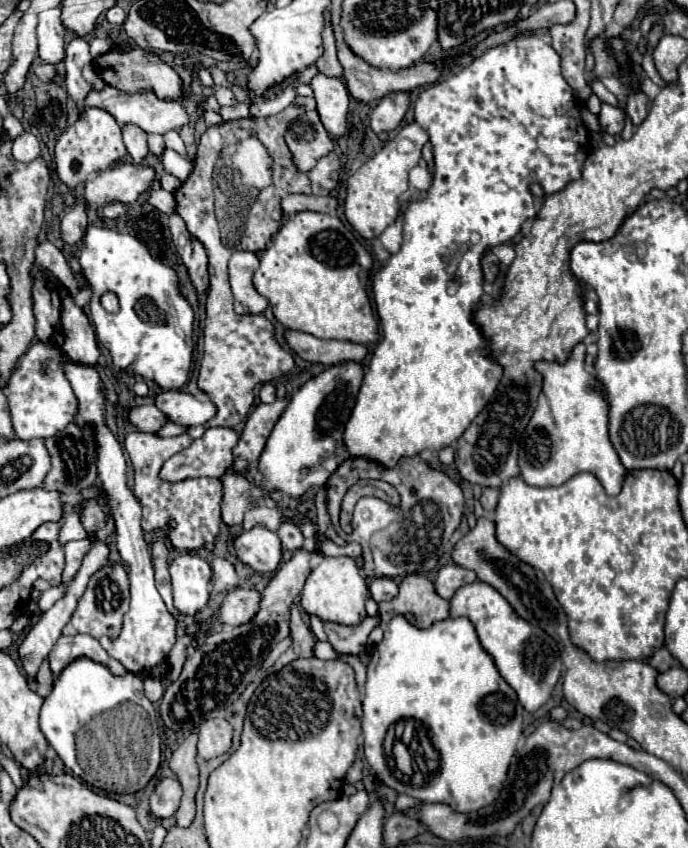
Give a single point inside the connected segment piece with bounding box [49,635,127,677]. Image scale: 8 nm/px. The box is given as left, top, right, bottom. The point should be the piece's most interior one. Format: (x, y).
(67, 649)

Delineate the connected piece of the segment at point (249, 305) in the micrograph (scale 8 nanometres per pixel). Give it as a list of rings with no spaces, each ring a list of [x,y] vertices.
[[[235,251],[229,259],[229,279],[235,297],[235,313],[259,315],[269,307],[269,301],[253,287],[253,273],[259,267],[259,257],[251,251]]]

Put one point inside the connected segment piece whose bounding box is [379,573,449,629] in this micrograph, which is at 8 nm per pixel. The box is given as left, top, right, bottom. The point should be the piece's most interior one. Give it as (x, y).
(417, 600)

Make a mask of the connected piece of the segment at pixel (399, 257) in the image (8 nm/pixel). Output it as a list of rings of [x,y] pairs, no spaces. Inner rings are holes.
[[[535,33],[529,37],[516,36],[505,45],[497,45],[489,51],[485,51],[481,57],[477,57],[471,65],[463,67],[459,73],[445,81],[437,81],[435,85],[423,89],[415,101],[415,121],[427,131],[429,141],[433,143],[433,153],[435,153],[435,171],[433,171],[433,181],[431,187],[425,195],[423,201],[409,203],[405,211],[405,225],[403,225],[403,243],[399,253],[391,255],[387,265],[373,277],[373,297],[377,305],[377,315],[381,319],[381,329],[383,329],[383,339],[377,345],[369,369],[363,377],[361,391],[357,395],[357,403],[353,407],[353,413],[347,421],[345,427],[345,445],[353,457],[367,457],[373,459],[385,467],[393,467],[401,457],[411,457],[417,455],[423,449],[441,449],[451,445],[455,439],[463,435],[463,431],[469,427],[469,423],[479,415],[479,411],[487,405],[491,395],[497,389],[497,383],[501,381],[503,369],[499,363],[491,359],[491,349],[489,341],[485,339],[481,327],[473,321],[473,313],[479,307],[479,299],[483,295],[483,269],[481,269],[481,257],[485,255],[483,251],[497,247],[497,245],[509,245],[513,243],[513,237],[521,231],[521,225],[527,221],[527,217],[535,217],[549,193],[561,191],[569,181],[581,177],[581,167],[589,151],[589,131],[581,123],[579,117],[579,105],[577,99],[563,79],[561,73],[561,59],[557,51],[545,43],[541,37]],[[451,243],[457,245],[457,253],[451,253]]]

